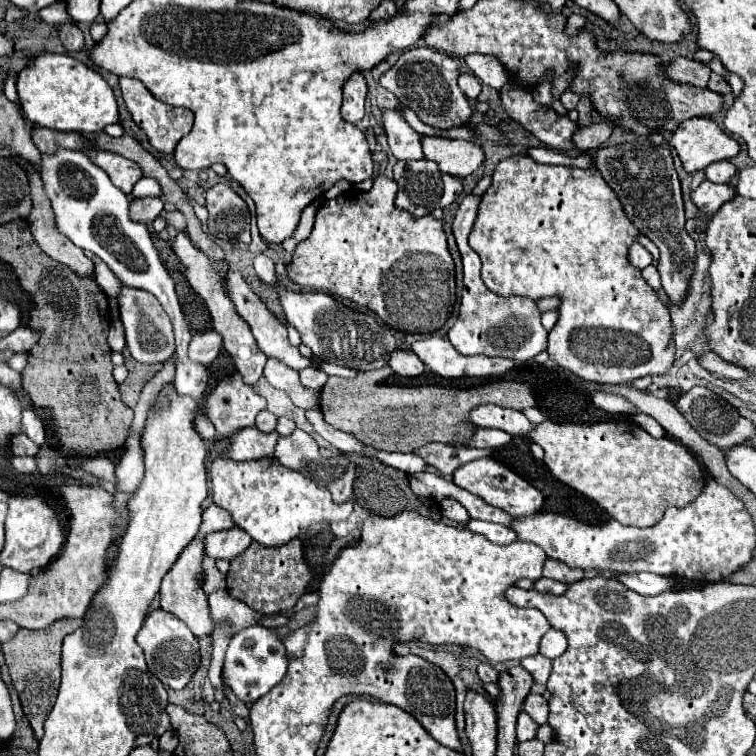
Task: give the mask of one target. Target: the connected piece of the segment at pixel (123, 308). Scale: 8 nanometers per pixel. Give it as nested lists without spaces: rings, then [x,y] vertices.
[[[122,287],[120,295],[118,295],[118,307],[120,307],[120,319],[126,329],[126,345],[136,361],[162,363],[174,355],[176,347],[174,347],[172,323],[154,295],[150,295],[148,291],[142,291],[142,289]]]

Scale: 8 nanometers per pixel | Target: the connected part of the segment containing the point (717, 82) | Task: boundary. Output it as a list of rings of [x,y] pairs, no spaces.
[[[712,73],[712,75],[710,75],[708,89],[710,89],[710,91],[714,91],[714,93],[720,93],[720,95],[730,93],[730,85],[726,83],[726,79],[724,79],[722,75],[716,75],[716,73]]]

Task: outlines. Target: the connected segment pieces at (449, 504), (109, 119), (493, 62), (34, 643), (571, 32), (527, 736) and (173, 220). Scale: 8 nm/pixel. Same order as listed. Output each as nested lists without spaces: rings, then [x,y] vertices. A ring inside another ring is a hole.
[[[442,499],[440,507],[442,507],[442,515],[448,517],[448,519],[452,519],[452,521],[466,523],[470,519],[468,513],[466,513],[466,509],[456,499]]]
[[[40,53],[34,63],[30,63],[30,67],[26,67],[24,71],[18,73],[18,99],[20,99],[20,107],[22,113],[28,121],[54,129],[54,131],[88,131],[88,133],[96,133],[102,131],[106,125],[118,123],[118,103],[116,97],[110,89],[110,85],[102,79],[102,75],[94,69],[90,69],[88,65],[84,65],[82,61],[70,57],[70,55],[58,55],[58,53]]]
[[[474,53],[474,55],[466,55],[464,59],[466,59],[466,65],[474,71],[474,75],[482,83],[486,83],[494,89],[500,89],[506,81],[510,81],[508,71],[502,69],[502,63],[498,63],[498,59],[494,59],[494,57]]]
[[[58,619],[50,627],[40,629],[40,631],[30,631],[30,629],[18,629],[18,633],[2,643],[2,653],[6,657],[6,665],[10,669],[12,685],[16,687],[24,715],[28,717],[36,739],[42,739],[42,725],[48,713],[52,711],[52,705],[56,701],[56,693],[60,687],[60,649],[62,649],[62,639],[76,631],[82,625],[82,619]]]
[[[572,14],[567,18],[567,24],[565,27],[565,32],[569,36],[574,36],[578,33],[576,31],[581,31],[586,24],[586,18],[581,14]]]
[[[520,711],[516,731],[518,731],[518,741],[530,741],[530,739],[536,737],[538,723],[534,723],[526,711]]]
[[[164,211],[164,213],[162,213],[162,217],[164,217],[164,219],[166,219],[166,223],[168,223],[168,225],[172,225],[176,231],[186,233],[186,219],[184,219],[184,215],[182,215],[180,211],[174,211],[174,213]]]

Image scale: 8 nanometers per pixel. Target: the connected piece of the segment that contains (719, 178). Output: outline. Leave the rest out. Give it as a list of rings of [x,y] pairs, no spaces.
[[[716,161],[710,163],[704,173],[712,183],[728,183],[736,175],[736,167],[730,161]]]

